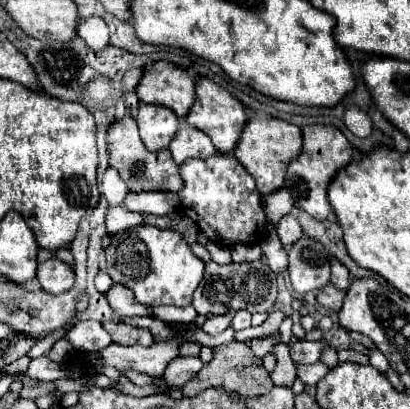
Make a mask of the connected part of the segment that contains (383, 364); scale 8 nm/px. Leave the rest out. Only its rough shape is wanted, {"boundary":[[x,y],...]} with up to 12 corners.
{"boundary":[[381,351],[369,353],[371,365],[383,375],[389,371],[389,361]]}

